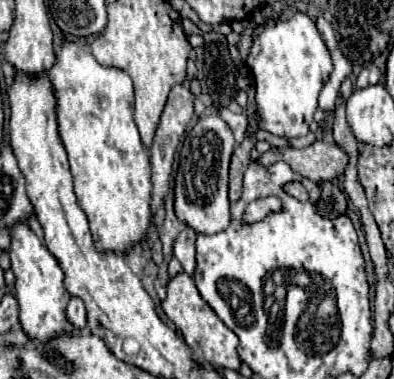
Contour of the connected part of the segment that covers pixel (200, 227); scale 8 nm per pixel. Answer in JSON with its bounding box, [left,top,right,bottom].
[175,114,233,234]

